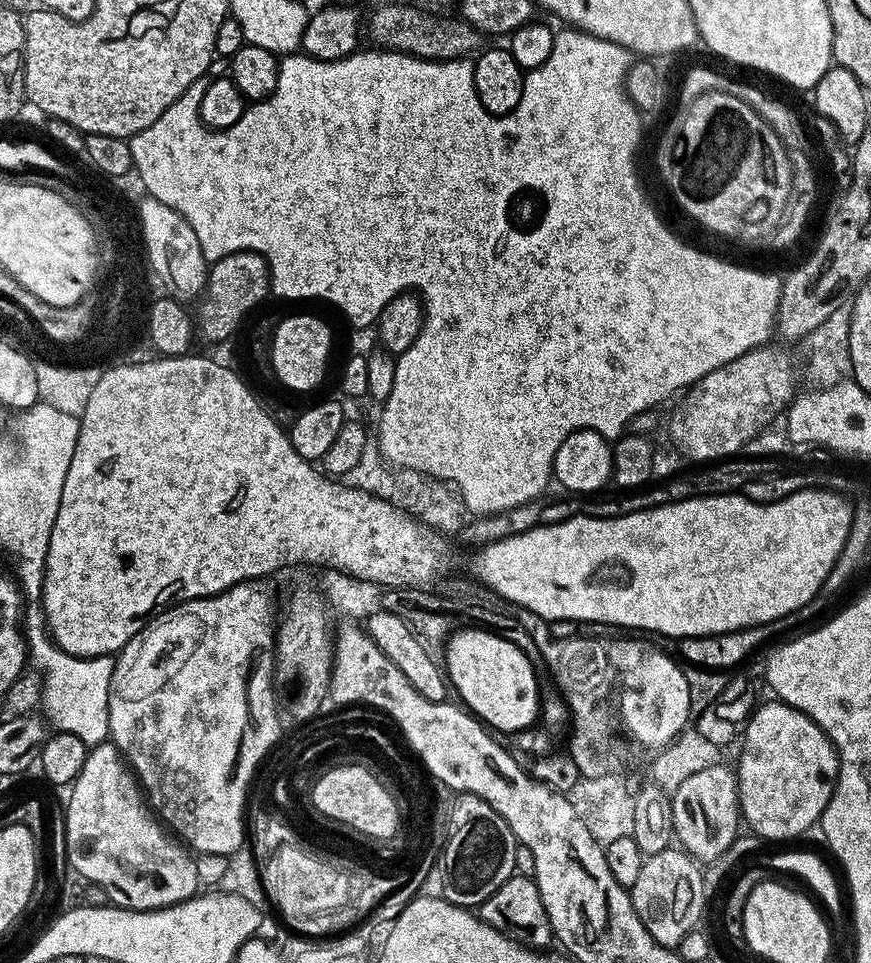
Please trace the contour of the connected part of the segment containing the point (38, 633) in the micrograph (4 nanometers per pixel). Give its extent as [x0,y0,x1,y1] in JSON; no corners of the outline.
[26,607,116,746]

